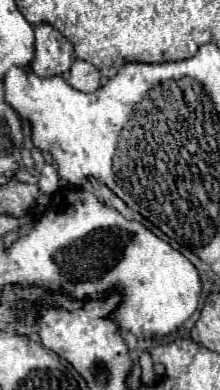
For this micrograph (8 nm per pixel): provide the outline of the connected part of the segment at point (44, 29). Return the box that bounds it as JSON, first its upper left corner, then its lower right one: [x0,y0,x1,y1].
[32,23,72,77]

